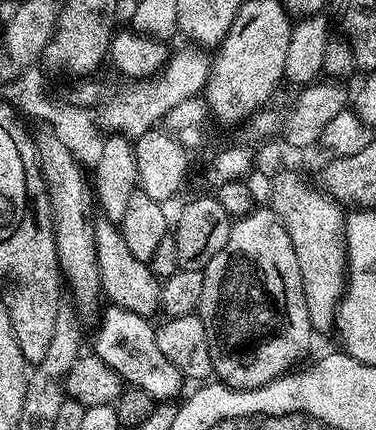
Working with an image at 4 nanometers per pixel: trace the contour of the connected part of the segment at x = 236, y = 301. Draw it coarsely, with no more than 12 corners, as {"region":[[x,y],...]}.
{"region":[[271,206],[235,220],[204,267],[213,376],[289,374],[314,332]]}

